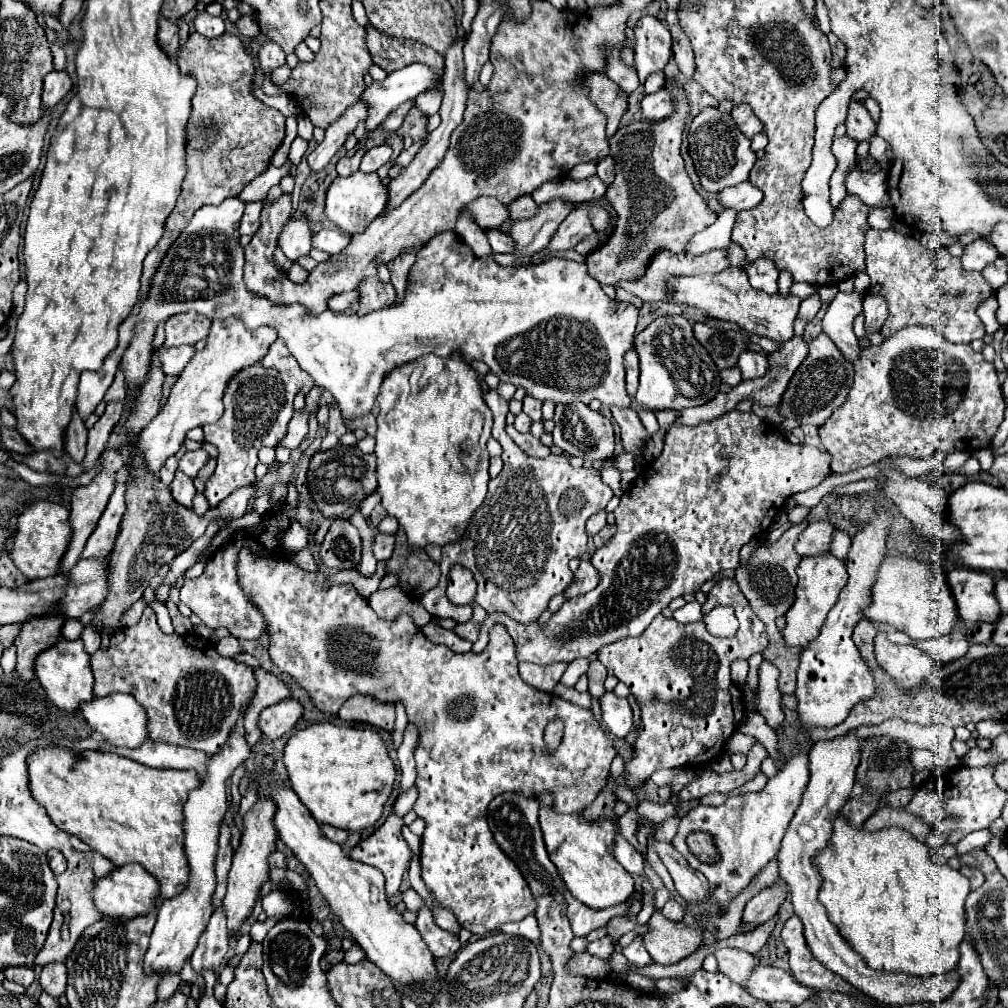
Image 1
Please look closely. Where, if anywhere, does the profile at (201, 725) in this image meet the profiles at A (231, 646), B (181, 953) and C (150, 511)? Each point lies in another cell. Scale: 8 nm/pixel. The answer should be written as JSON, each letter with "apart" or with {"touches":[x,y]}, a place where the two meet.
{"A":{"touches":[221,654]},"B":{"touches":[231,730]},"C":{"touches":[116,632]}}

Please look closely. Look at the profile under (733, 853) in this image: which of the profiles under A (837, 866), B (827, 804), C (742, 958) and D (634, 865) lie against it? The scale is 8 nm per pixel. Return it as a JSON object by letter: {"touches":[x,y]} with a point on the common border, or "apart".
{"A":"apart","B":{"touches":[798,805]},"C":"apart","D":"apart"}

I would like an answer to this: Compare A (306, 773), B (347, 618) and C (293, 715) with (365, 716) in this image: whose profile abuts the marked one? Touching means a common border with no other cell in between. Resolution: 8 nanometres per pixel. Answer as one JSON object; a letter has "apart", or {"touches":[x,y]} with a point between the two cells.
{"A":{"touches":[369,726]},"B":{"touches":[363,695]},"C":"apart"}

